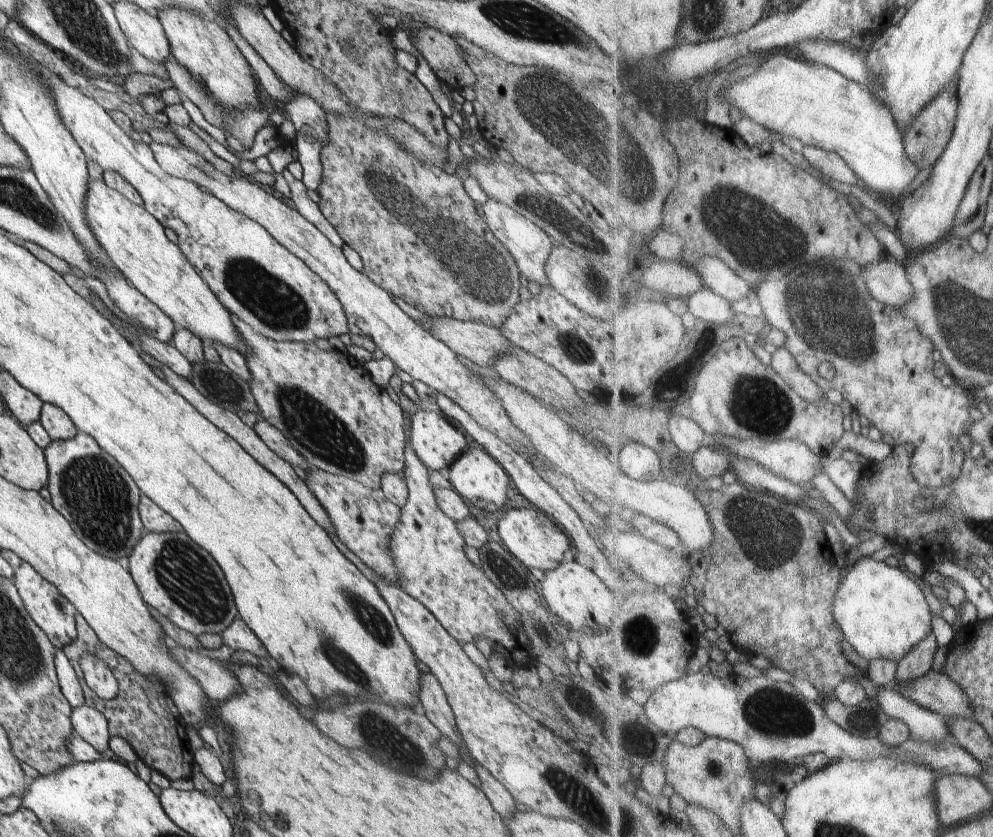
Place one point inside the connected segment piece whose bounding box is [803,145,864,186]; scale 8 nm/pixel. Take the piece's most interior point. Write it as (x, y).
(831, 163)

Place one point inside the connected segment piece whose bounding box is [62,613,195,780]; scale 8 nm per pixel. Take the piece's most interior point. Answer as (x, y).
(143, 713)

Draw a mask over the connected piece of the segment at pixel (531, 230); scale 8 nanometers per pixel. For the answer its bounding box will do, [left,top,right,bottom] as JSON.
[482,199,554,288]

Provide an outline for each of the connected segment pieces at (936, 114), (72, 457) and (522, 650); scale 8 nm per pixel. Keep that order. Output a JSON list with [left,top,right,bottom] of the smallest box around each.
[[907,90,961,169],[43,432,145,561],[389,412,534,666]]

